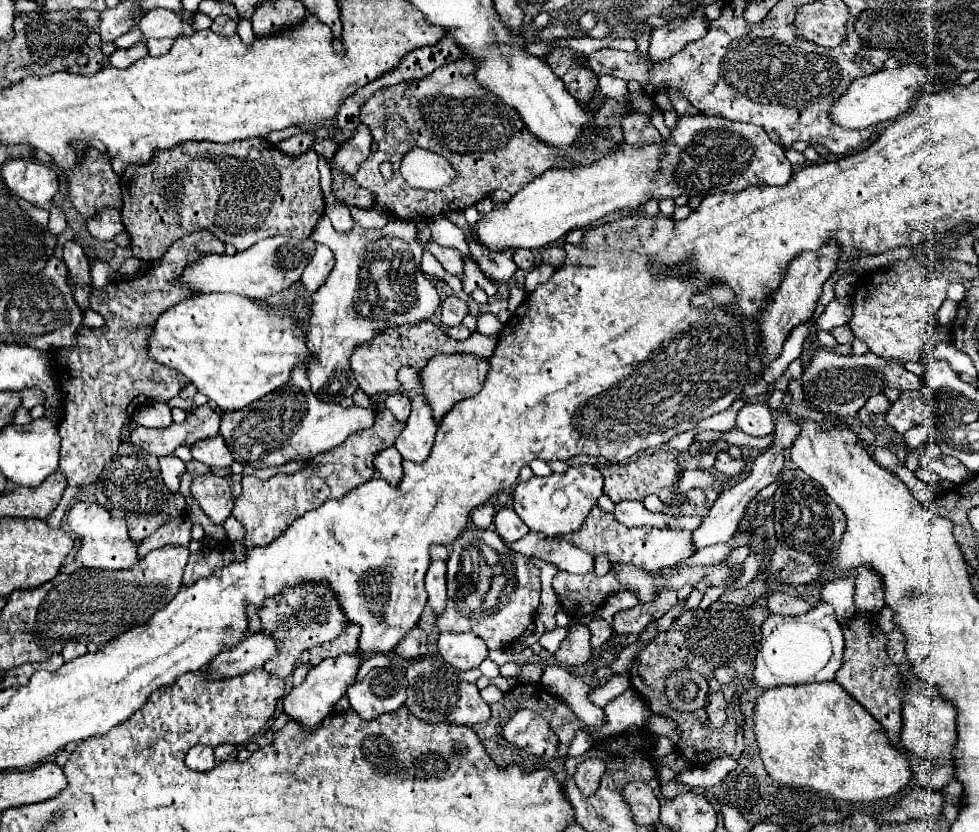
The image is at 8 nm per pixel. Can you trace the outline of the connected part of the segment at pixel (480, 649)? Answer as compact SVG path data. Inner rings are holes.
M473 632L441 634L437 646L443 660L455 666L457 670L477 668L489 654L485 642L481 642L479 636L473 636Z

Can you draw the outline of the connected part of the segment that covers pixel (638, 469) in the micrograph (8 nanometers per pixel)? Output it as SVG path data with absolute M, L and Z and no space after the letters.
M659 450L653 454L641 454L637 460L627 464L599 464L597 466L605 478L603 492L617 504L621 500L643 500L649 494L661 498L661 502L671 504L673 490L679 476L679 460L671 452Z

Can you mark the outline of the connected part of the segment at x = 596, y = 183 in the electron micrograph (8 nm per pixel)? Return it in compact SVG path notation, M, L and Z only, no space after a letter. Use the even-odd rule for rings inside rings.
M691 116L691 118L679 118L677 126L673 128L673 138L663 140L659 146L645 146L645 148L631 148L627 144L621 144L621 152L607 156L601 160L601 164L593 164L589 168L551 168L525 184L507 204L491 210L485 214L477 224L469 226L460 210L453 210L445 214L451 222L461 228L469 238L475 238L487 252L505 252L515 248L529 248L539 250L547 248L567 232L575 228L585 228L593 224L595 220L617 212L625 208L637 208L645 204L651 196L653 198L677 198L681 194L691 196L709 196L709 194L721 194L721 192L741 192L749 186L785 186L793 176L793 164L787 160L785 150L779 144L773 144L763 128L755 124L743 124L743 122L729 122L725 118L709 118L709 116Z

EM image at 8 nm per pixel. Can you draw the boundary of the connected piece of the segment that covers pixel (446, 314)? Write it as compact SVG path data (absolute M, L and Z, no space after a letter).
M449 296L441 302L441 322L445 326L461 324L463 316L467 314L467 304L455 296Z

